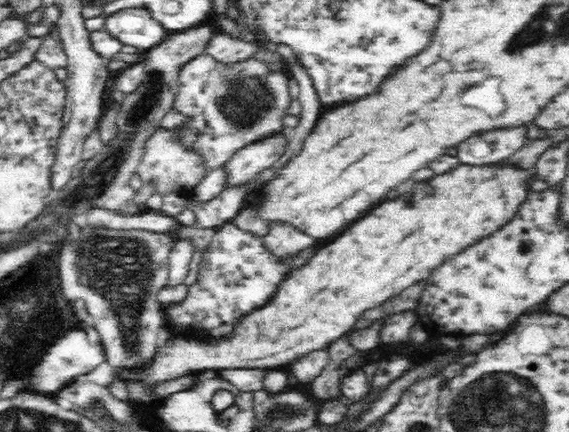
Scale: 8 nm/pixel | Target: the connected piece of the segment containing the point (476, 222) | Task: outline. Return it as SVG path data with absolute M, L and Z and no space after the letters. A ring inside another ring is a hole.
M462 164L460 169L456 171L448 171L442 175L436 175L436 179L428 179L424 182L418 183L416 189L406 192L406 195L394 199L392 203L380 203L380 207L372 209L372 213L368 213L368 217L356 221L356 225L348 227L345 229L338 237L333 238L332 241L326 244L317 252L313 253L313 256L302 265L298 266L298 269L292 269L286 279L281 281L278 286L278 291L275 291L272 295L272 299L260 307L260 309L254 309L252 313L248 315L242 315L234 327L232 327L232 333L222 337L222 339L202 339L202 337L196 337L196 335L174 335L170 341L166 341L164 347L158 347L158 351L154 353L154 357L144 363L142 367L132 367L132 369L120 369L116 371L116 383L110 383L108 385L108 391L112 393L114 397L120 397L120 399L130 400L130 391L128 391L128 385L130 383L140 383L146 391L154 391L160 383L166 383L166 381L174 381L182 375L190 375L190 373L196 373L196 371L204 371L204 369L274 369L274 367L280 367L280 365L290 365L294 359L300 359L308 353L312 353L314 349L322 349L322 347L328 347L330 343L334 343L338 337L342 337L352 325L354 321L366 311L366 309L372 309L373 307L382 305L388 301L388 299L393 299L402 293L407 287L414 285L416 282L420 282L423 279L430 277L432 271L436 267L440 267L449 257L458 255L462 253L464 249L474 245L477 241L480 241L483 237L494 233L497 229L500 229L505 223L508 223L516 213L518 206L525 200L527 194L527 183L533 178L531 171L525 173L523 170L516 169L510 164L500 164L500 165L488 165L488 166L473 166Z

